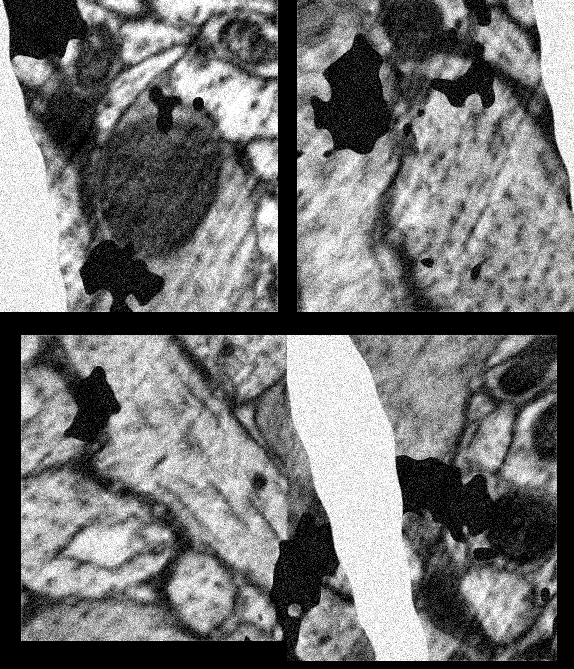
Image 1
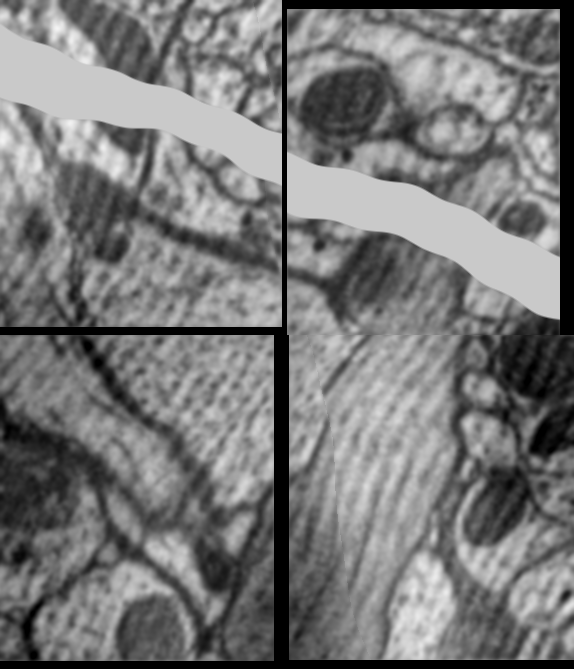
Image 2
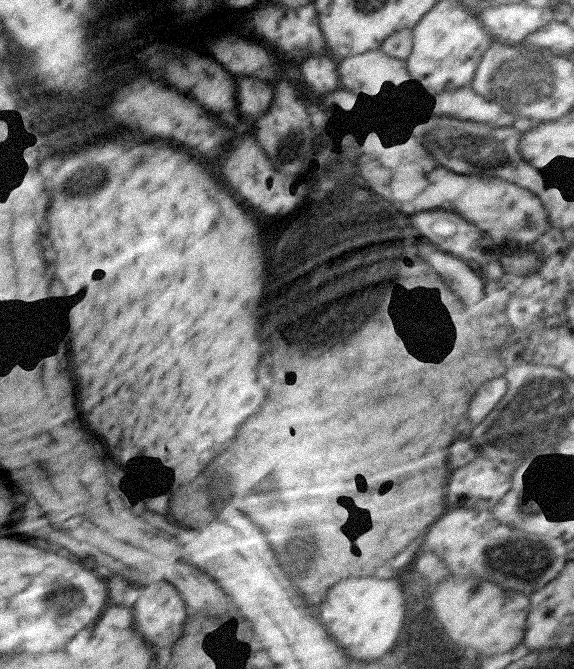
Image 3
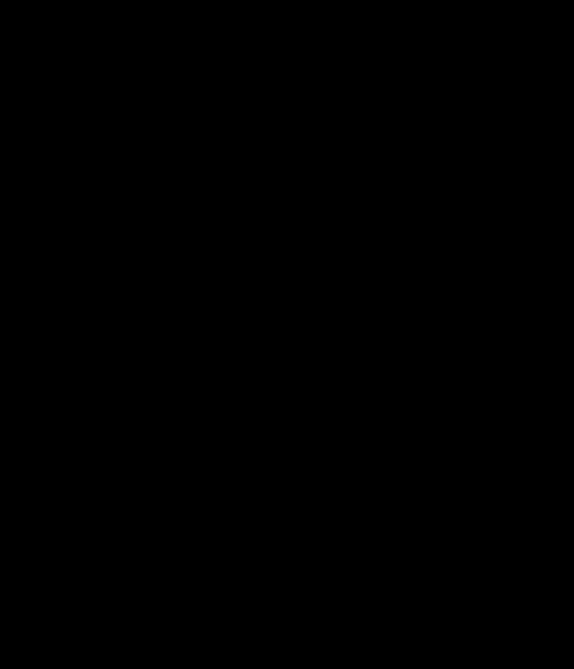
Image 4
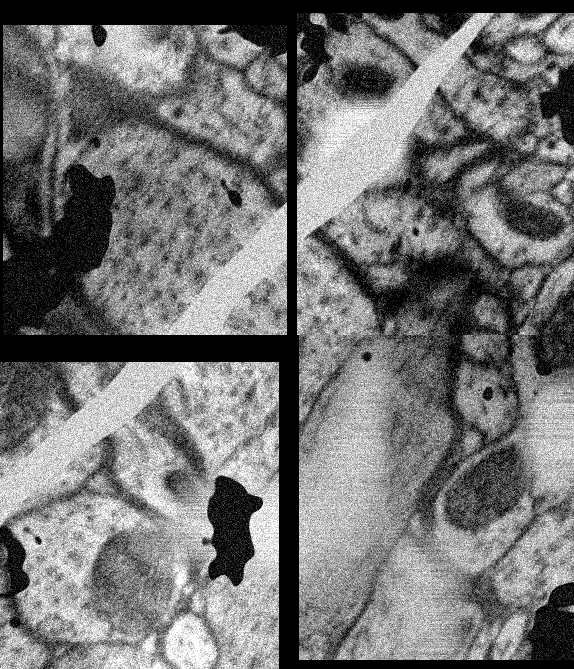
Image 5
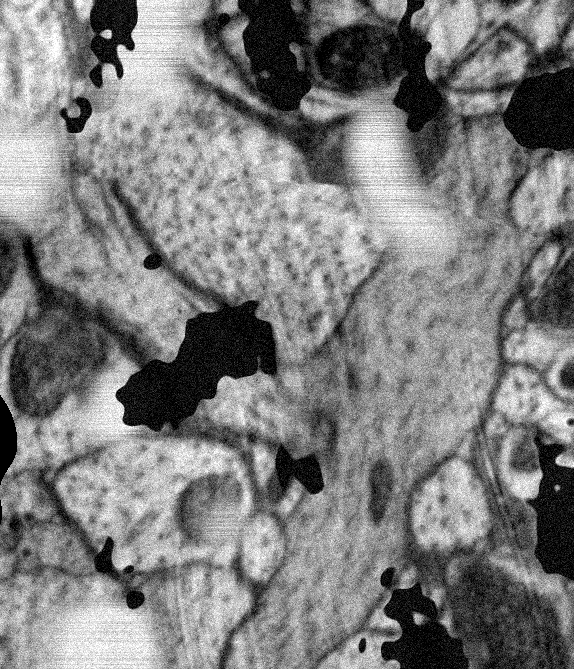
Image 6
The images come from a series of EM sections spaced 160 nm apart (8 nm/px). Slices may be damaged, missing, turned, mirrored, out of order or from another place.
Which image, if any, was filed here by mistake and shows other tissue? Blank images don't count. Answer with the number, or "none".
none

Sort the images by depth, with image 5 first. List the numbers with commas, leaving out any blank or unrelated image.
5, 2, 6, 3, 1

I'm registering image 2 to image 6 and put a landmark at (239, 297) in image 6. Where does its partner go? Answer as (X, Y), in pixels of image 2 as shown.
(200, 430)

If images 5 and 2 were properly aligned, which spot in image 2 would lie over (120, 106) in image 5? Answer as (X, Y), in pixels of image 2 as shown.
(121, 217)

